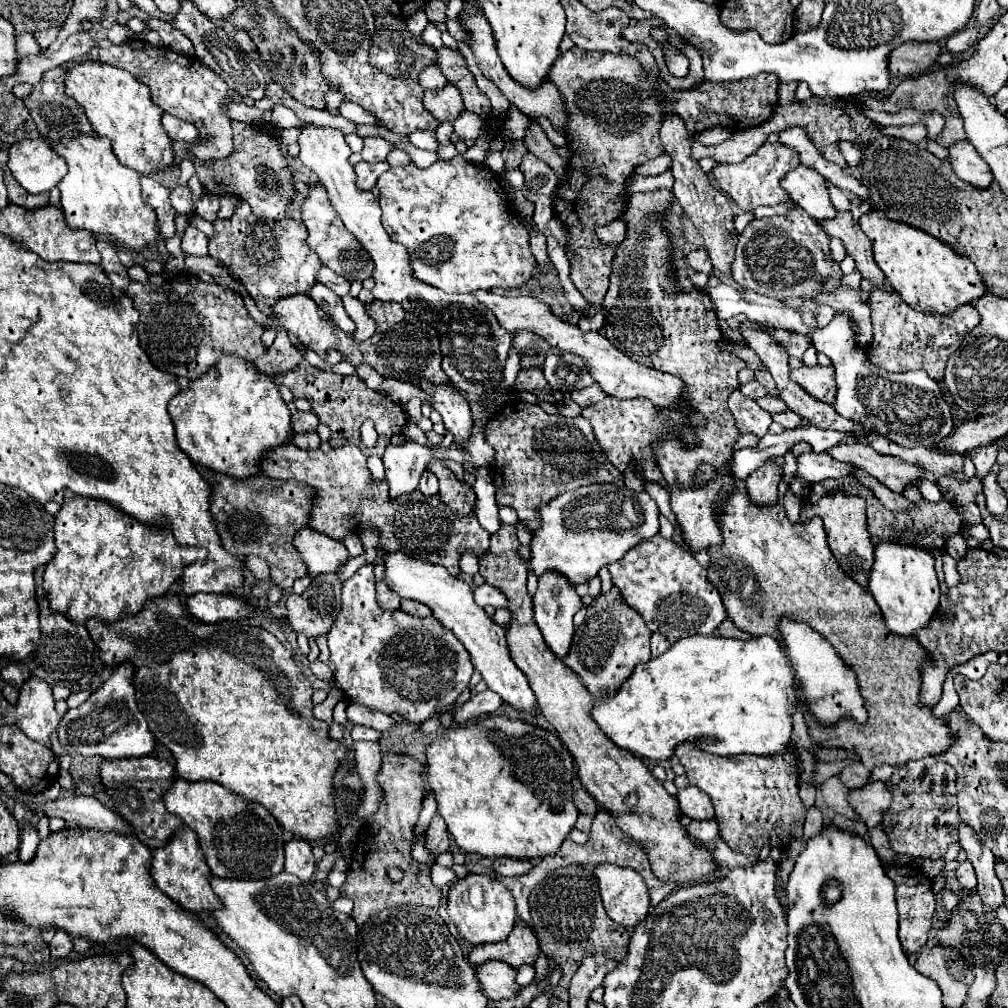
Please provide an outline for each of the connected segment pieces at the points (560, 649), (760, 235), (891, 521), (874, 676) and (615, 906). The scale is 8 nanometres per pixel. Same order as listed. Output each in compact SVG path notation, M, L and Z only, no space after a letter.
M545 572L539 578L539 588L533 596L533 606L535 606L535 622L543 634L545 644L549 646L549 650L557 656L557 658L565 658L575 634L575 626L573 626L573 616L575 612L583 606L581 598L577 596L577 592L573 590L573 586L563 580L561 574L557 572Z
M799 206L785 216L753 220L741 234L733 262L733 278L739 286L761 296L785 300L791 296L811 296L817 290L831 292L839 288L843 272L833 262L829 238L823 228Z
M843 478L843 480L825 480L825 482L817 482L811 486L811 494L809 494L809 502L817 502L821 496L835 492L835 490L845 490L849 494L859 494L865 498L867 502L867 512L869 512L869 532L871 532L871 540L873 544L879 544L883 540L893 540L893 542L901 542L901 544L913 544L919 548L925 548L929 552L933 552L933 548L939 548L939 552L945 552L945 540L947 536L959 532L961 528L961 516L957 512L957 508L949 502L949 500L941 500L941 502L929 502L929 500L919 500L915 504L913 510L907 512L891 512L887 508L883 508L883 504L873 496L873 492L869 488L865 488L863 484L859 484L855 478Z
M735 492L721 508L717 508L719 524L723 532L723 544L709 548L709 568L707 578L715 584L717 592L721 594L723 606L727 610L727 616L733 620L733 624L739 630L745 630L753 636L777 636L777 620L781 616L787 616L791 620L801 620L813 626L819 634L823 634L833 648L839 652L839 656L857 672L861 696L865 700L865 708L869 712L869 720L865 726L853 722L853 720L841 720L833 728L825 728L815 724L811 716L805 716L809 734L819 746L823 748L843 748L847 752L853 752L859 756L859 760L869 766L905 766L909 760L921 760L927 756L939 756L947 752L947 748L955 742L955 734L949 728L947 718L933 716L931 708L919 700L919 688L921 688L921 668L925 662L929 662L929 652L919 644L915 636L893 636L889 628L885 628L885 620L881 616L881 608L877 608L877 602L869 592L859 586L853 578L849 578L837 564L837 560L829 552L825 528L821 524L821 518L811 518L807 524L793 524L789 522L785 508L781 502L757 506L747 498L745 492Z
M599 864L595 868L595 876L599 880L603 906L613 922L625 928L635 928L647 918L651 900L641 874L631 868Z

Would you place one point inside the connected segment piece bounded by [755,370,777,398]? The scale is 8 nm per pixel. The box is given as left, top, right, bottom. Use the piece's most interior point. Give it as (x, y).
(764, 377)

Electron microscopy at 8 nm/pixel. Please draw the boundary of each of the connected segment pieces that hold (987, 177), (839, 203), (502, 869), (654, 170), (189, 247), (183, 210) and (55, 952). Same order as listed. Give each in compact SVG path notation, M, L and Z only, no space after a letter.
M969 142L953 144L949 146L949 152L951 152L949 162L953 164L955 174L963 182L969 182L977 190L985 190L991 186L993 182L991 168L985 164L985 160L981 160L977 150Z
M827 182L827 186L829 186L829 192L831 192L831 202L833 202L833 206L835 206L839 212L849 212L849 210L851 210L849 198L847 198L839 188L833 188L833 184Z
M495 858L491 868L493 868L493 872L497 872L501 876L521 876L533 868L533 862L513 860L513 858Z
M663 152L661 156L657 156L657 158L653 158L653 160L645 162L643 166L639 166L635 172L637 172L637 174L641 174L641 176L659 176L659 174L663 174L663 172L665 172L665 170L669 170L669 168L671 168L669 154L667 154L667 152Z
M189 226L181 238L181 250L191 256L205 256L207 244L209 244L207 236L201 230L197 230L195 226Z
M177 186L177 188L171 192L169 198L171 198L171 206L173 206L179 214L191 214L193 202L191 202L189 186Z
M57 930L51 944L49 944L49 950L51 950L51 956L53 958L67 958L69 952L73 950L73 944L71 944L71 938L67 932L61 932Z

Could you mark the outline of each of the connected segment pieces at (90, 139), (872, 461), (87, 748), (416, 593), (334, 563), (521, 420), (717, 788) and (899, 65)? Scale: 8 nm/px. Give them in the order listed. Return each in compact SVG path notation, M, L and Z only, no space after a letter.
M81 134L57 142L49 140L49 146L69 164L69 174L57 184L61 192L61 208L69 228L115 236L115 248L125 246L129 252L141 252L145 246L155 246L159 236L157 216L141 198L141 174L133 172L133 168L125 168L117 160L109 140L97 134Z
M857 442L857 444L841 444L829 448L829 454L837 460L845 460L855 464L857 468L865 470L873 478L877 478L881 484L891 488L897 494L903 494L907 486L917 482L921 478L923 466L905 462L895 456L883 456L877 454L869 444Z
M117 666L109 680L93 692L85 704L75 710L67 710L59 724L59 742L69 754L101 756L101 758L143 758L155 750L155 738L151 736L145 716L137 708L133 690L133 666Z
M383 552L383 564L385 564L385 582L387 586L397 592L401 598L417 600L431 608L433 616L451 630L461 644L467 648L473 666L481 672L485 684L489 690L497 692L505 704L509 704L513 710L521 710L527 714L537 712L535 694L529 688L525 674L515 666L515 662L509 656L507 640L505 640L505 628L497 626L481 606L473 600L473 588L463 582L457 576L451 576L445 568L439 564L427 564L425 560L415 560L405 556L403 552Z
M301 528L297 536L293 536L293 544L301 560L305 562L309 576L335 572L341 564L349 560L349 552L341 542L323 536L311 528Z
M509 400L485 428L485 440L495 448L491 474L497 506L515 508L519 520L529 530L539 528L537 508L553 500L557 494L621 478L621 474L609 464L607 456L599 450L591 424L583 416L551 416L537 404Z
M683 742L673 756L683 764L689 784L711 796L721 838L733 850L747 856L759 856L763 846L785 852L793 840L801 838L805 808L799 798L799 772L791 750L777 756L715 756Z
M905 42L891 52L889 72L893 76L919 76L925 74L941 56L937 42Z

